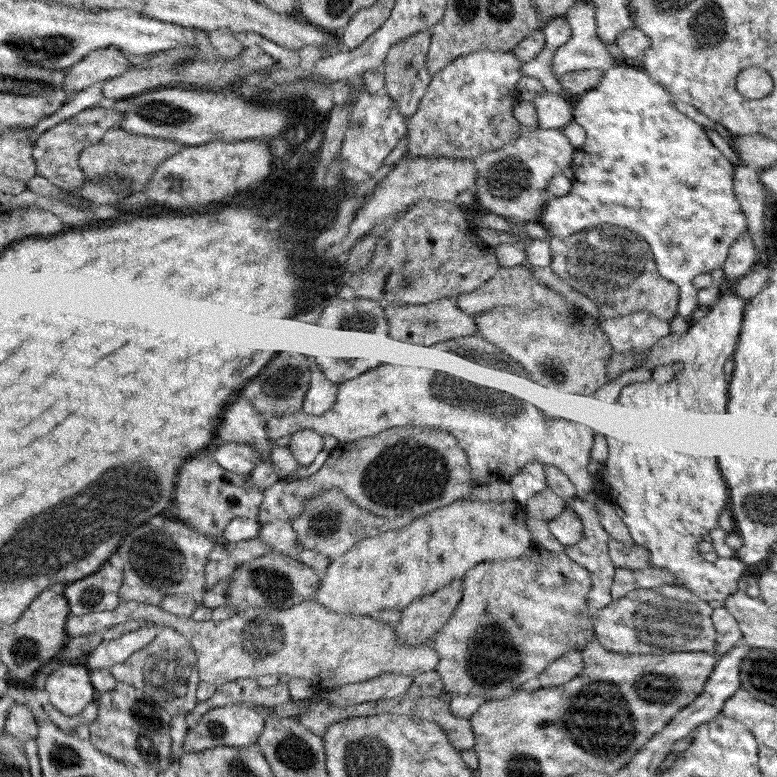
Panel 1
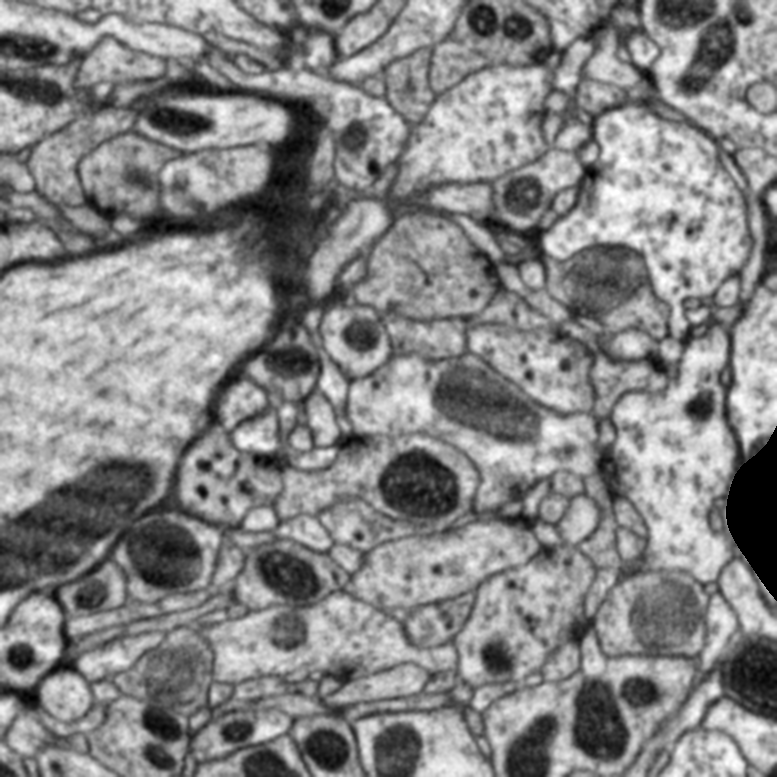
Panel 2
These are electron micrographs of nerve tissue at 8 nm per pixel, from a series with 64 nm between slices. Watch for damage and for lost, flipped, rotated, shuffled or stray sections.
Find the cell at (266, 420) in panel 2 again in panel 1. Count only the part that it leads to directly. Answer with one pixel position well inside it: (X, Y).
(239, 458)

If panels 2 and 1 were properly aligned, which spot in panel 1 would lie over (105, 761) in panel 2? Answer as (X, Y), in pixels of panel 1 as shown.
(106, 752)

